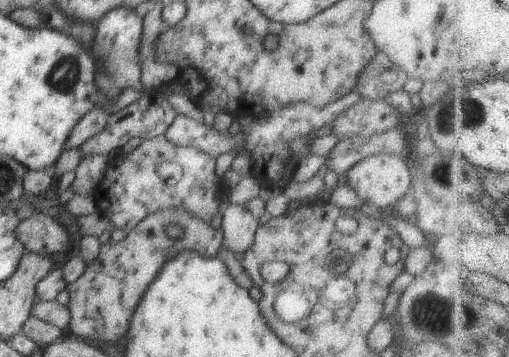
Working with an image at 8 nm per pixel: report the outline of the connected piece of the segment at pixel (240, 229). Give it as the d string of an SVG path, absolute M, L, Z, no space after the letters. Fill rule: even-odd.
M227 203L223 208L223 246L233 253L245 253L252 248L258 230L258 218L254 217L246 205Z

